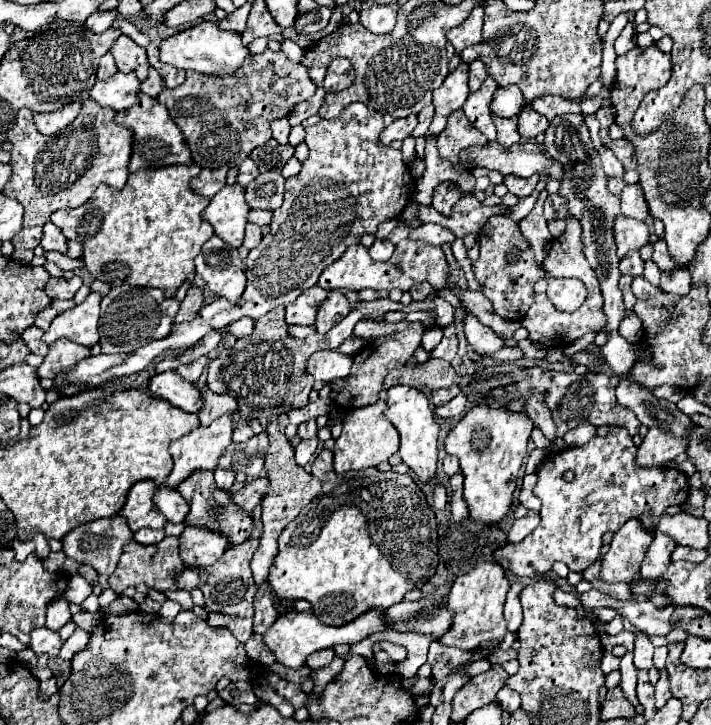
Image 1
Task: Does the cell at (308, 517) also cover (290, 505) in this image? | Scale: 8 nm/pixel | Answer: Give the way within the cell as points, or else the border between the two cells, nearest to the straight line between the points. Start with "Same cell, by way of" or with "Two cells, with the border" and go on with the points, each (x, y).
Two cells, with the border (281, 532), (287, 527), (289, 522), (297, 518), (299, 512), (305, 506), (308, 506), (314, 499), (317, 499), (317, 496), (320, 496), (321, 493)

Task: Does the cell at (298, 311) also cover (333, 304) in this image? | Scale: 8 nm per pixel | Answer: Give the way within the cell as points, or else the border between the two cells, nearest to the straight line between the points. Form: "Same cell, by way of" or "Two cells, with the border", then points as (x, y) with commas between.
Two cells, with the border (315, 325), (319, 304), (321, 304), (321, 302), (325, 300), (328, 291)

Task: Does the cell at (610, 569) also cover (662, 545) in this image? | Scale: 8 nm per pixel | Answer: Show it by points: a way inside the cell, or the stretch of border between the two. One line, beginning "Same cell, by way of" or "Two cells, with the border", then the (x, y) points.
Two cells, with the border (640, 573), (640, 569), (643, 560), (645, 559), (647, 550), (649, 549), (651, 542), (653, 541), (653, 532)

